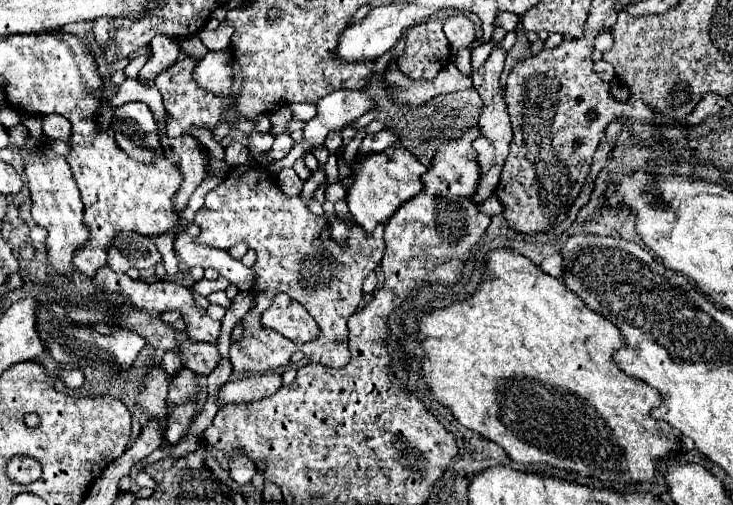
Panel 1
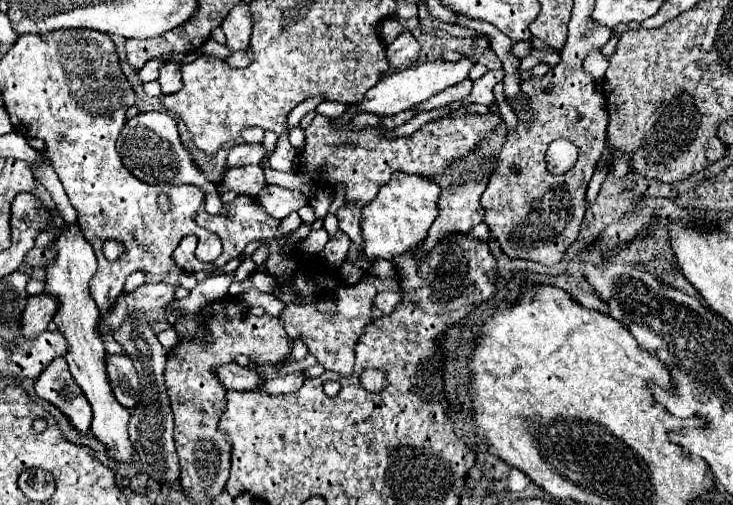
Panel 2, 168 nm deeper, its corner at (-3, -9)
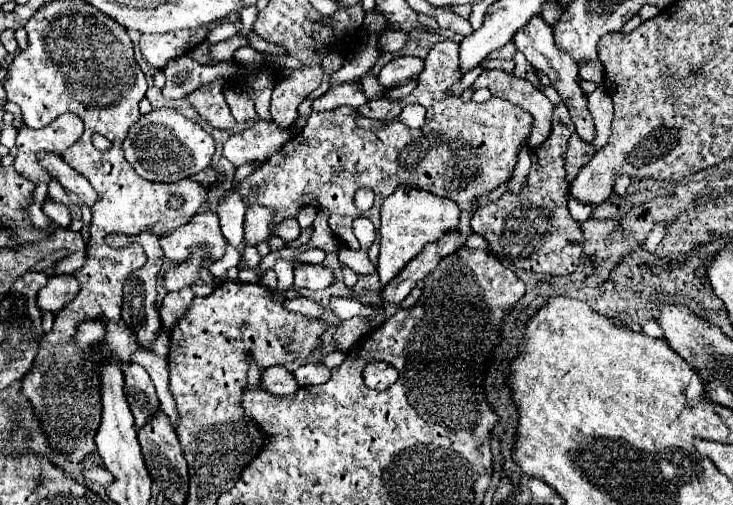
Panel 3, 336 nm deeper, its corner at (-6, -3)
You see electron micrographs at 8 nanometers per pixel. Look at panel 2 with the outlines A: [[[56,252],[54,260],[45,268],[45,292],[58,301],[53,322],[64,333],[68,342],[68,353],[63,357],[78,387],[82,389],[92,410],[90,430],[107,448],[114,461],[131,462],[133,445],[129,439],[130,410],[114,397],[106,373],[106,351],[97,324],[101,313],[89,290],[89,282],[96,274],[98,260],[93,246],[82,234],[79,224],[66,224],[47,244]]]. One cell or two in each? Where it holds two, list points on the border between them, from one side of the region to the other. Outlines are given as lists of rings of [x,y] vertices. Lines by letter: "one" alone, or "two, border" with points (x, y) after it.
A: one

